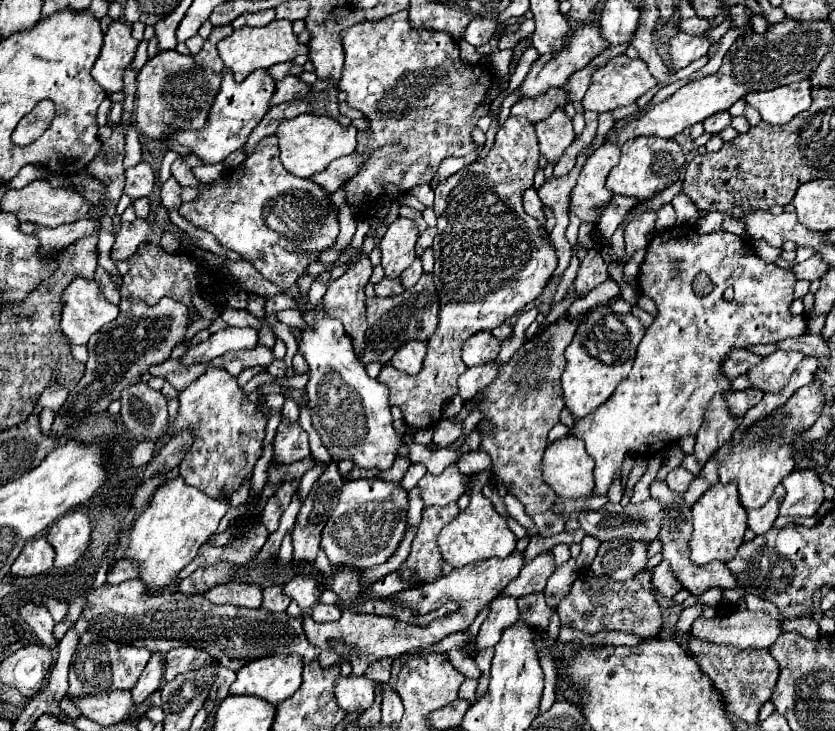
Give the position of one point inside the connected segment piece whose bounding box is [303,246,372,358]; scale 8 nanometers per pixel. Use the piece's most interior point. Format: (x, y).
(345, 298)

